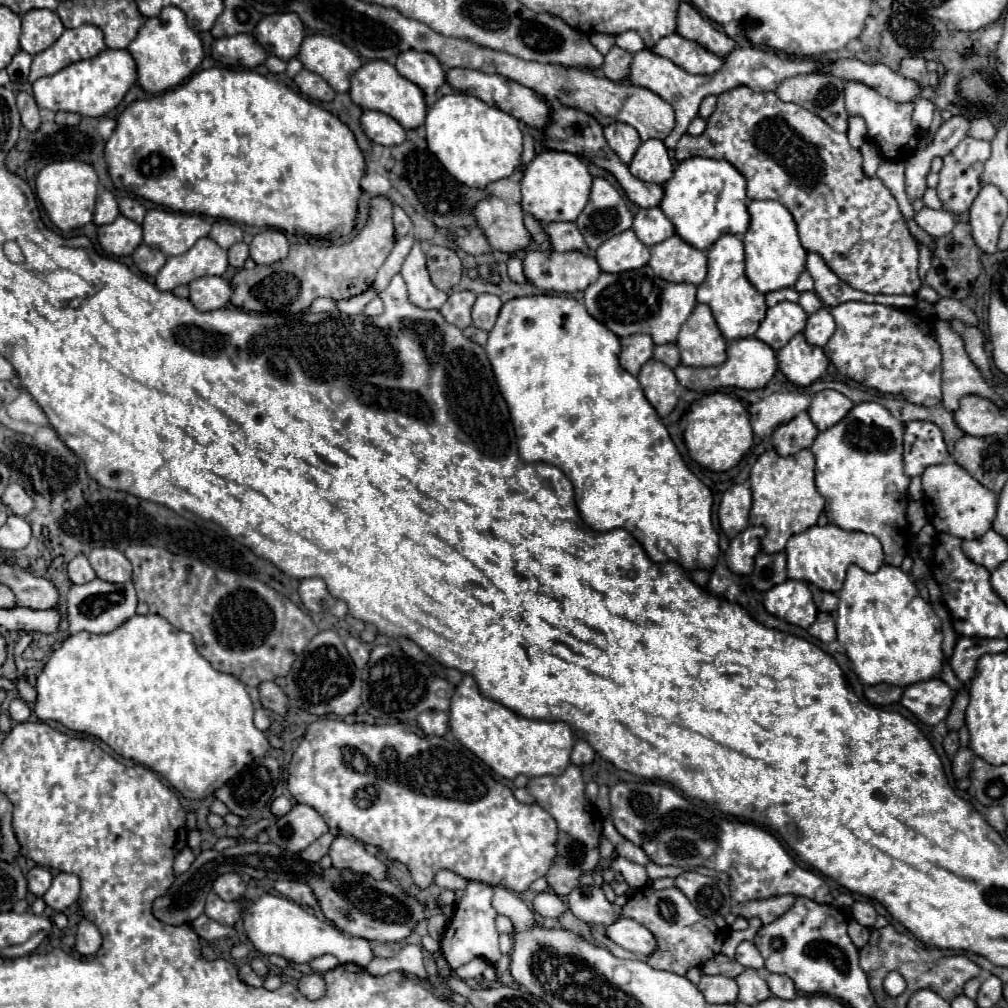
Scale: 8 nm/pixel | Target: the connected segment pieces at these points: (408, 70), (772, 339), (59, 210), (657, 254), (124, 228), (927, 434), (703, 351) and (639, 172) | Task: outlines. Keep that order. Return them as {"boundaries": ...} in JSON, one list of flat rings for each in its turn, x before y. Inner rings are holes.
{"boundaries":[[[413,49,403,51,395,61,395,69,399,71,399,75,419,85,425,95,433,95,445,83,445,71,431,53]],[[781,301,775,307,767,309,767,317,759,325,755,337,767,343,773,351,785,347,793,335,801,333,807,321,807,313,799,307,799,303]],[[75,159,49,163,37,175,35,191,53,225,57,225,61,231,73,231,87,225,93,219,97,199,97,173,91,165]],[[673,235,671,239,651,247,649,267,665,281,691,283,697,287,707,275,707,255]],[[119,215,113,223,99,227,97,239,105,253,115,257,125,257,125,255,131,255,137,245,141,245,143,233,137,223]],[[911,421,905,423,905,473,921,475,929,465,949,463,943,433,935,423]],[[699,303,683,323,677,347,681,351,681,363,689,367,713,367,725,361,727,341,723,339,707,305]],[[661,139,643,141,633,161,629,163,629,169,637,179,651,181,657,185,663,185,673,177,673,163]]]}

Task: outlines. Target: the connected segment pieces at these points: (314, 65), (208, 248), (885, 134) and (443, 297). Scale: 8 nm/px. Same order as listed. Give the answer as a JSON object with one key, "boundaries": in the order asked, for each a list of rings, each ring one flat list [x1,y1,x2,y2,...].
{"boundaries":[[[307,35,299,51,299,61,305,69,327,79,337,93,349,91,351,77,361,67,355,51,325,35]],[[203,237,187,253,169,257,157,273,155,285,159,291,173,291,177,285,187,285,205,275,223,275,227,265,227,251]],[[849,81,845,85,845,105,847,105,849,115,863,117,863,121,867,125,867,137,871,141,875,141,877,145,881,145,879,151,883,157,887,157,887,159,909,159,913,155,919,133,911,125,911,113,913,113,911,103,895,103,895,101,879,95,875,89,871,89,863,83]],[[421,241,413,243,411,253,407,255,403,267,401,267,401,275,407,283,407,291,409,291,409,299,411,303,415,303,417,307,423,309,439,309,445,301,447,301,447,293,439,291,429,277,429,271,425,267,425,251,421,247]]]}

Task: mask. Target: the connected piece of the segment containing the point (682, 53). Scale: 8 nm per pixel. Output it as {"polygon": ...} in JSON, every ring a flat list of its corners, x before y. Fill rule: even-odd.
{"polygon":[[673,33,663,37,653,51,657,55,663,55,667,59,671,59,675,65,683,67,689,73,701,73,701,75,709,75,719,71,719,67,723,67,723,59,721,55,715,55,711,51,707,51,705,47,701,47,695,41,683,39,681,35]]}

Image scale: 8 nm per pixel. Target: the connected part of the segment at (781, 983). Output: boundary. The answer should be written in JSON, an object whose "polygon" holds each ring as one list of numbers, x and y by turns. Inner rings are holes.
{"polygon":[[767,973,765,979,767,979,767,985,775,997,781,997,781,999,795,999,797,997,797,989,787,975]]}

